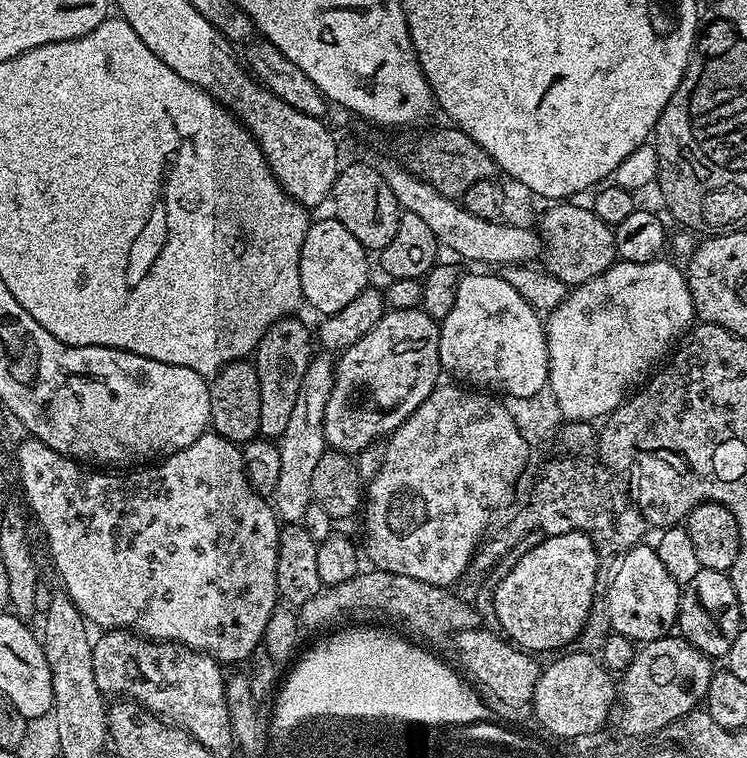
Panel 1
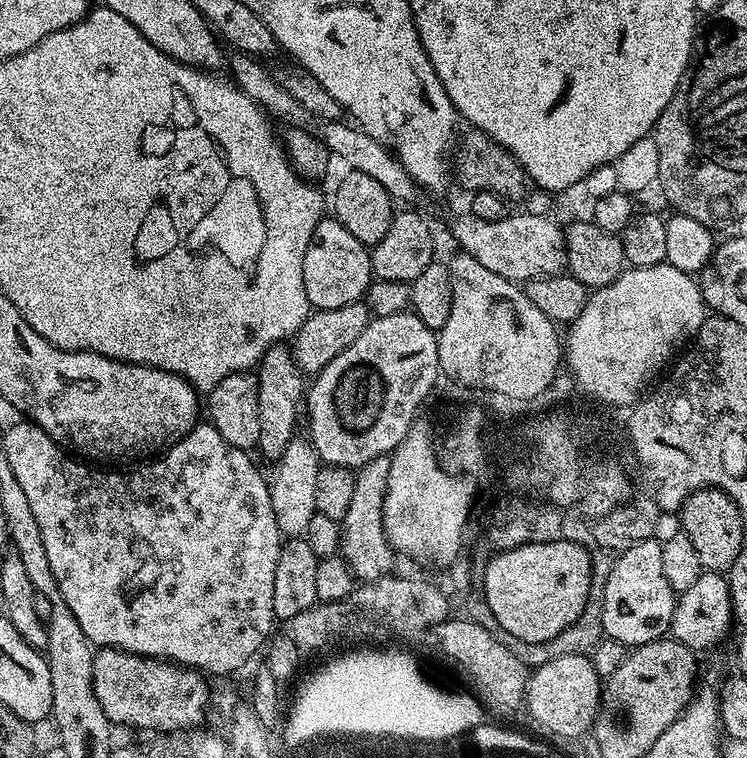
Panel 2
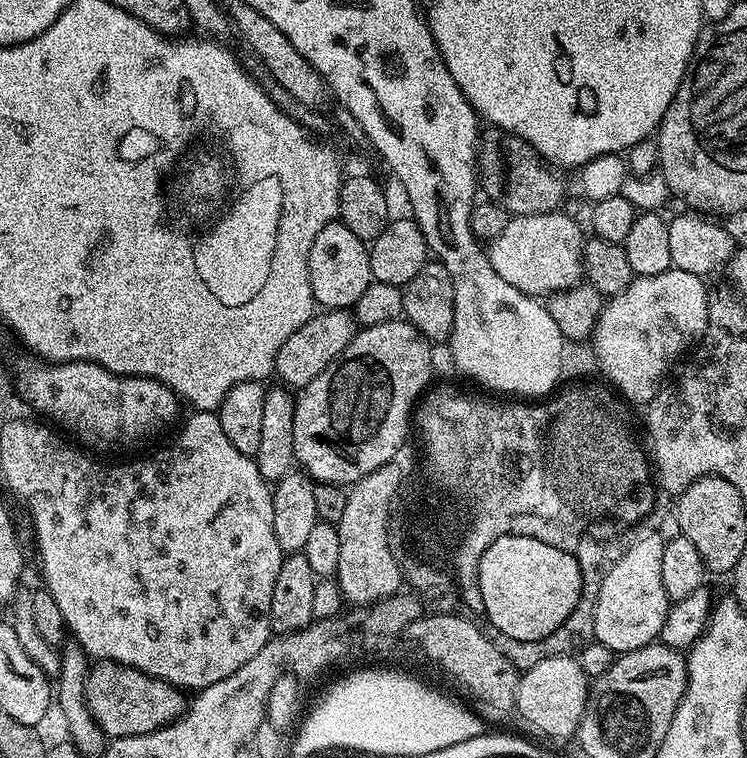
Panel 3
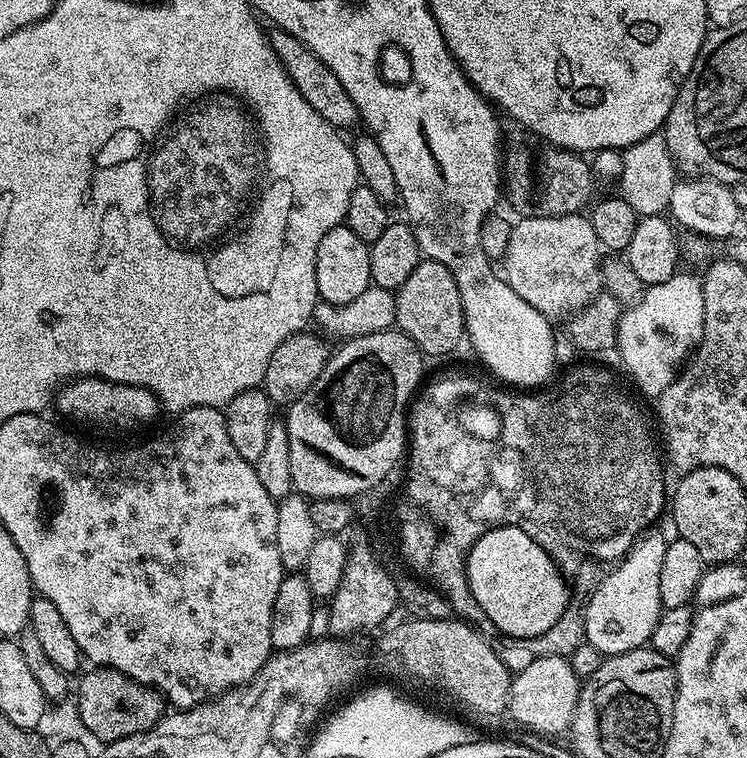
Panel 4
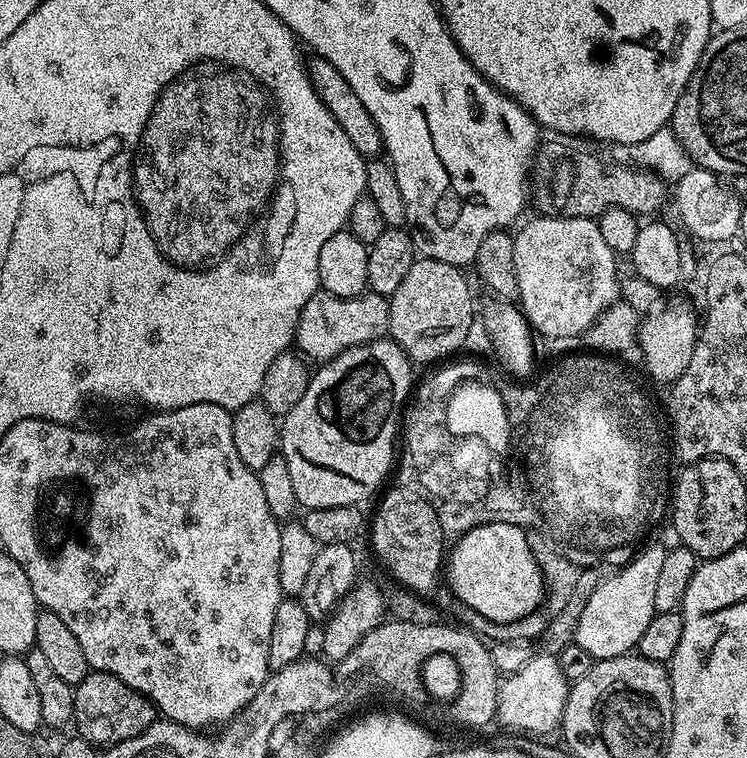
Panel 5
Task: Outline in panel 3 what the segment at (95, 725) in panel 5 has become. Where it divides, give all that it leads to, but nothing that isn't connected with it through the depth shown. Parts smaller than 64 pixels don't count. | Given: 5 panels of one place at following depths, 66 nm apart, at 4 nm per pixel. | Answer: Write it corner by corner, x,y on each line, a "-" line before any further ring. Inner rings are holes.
112,660
93,663
85,678
85,700
90,714
108,738
137,736
171,724
182,712
182,708
176,705
180,696
181,689
173,684
148,676
136,668
125,668

